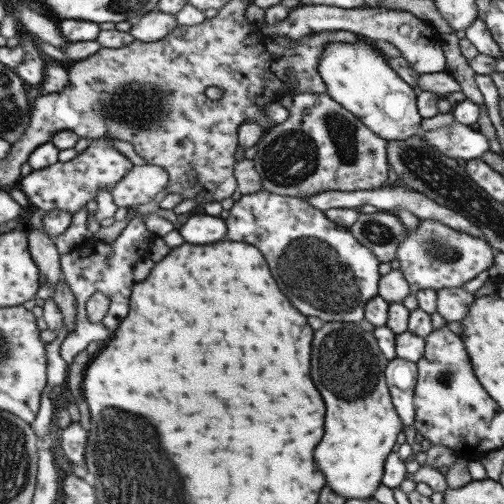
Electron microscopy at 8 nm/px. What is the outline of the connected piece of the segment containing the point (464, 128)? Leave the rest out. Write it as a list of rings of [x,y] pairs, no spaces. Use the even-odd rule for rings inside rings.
[[[453,122],[445,128],[422,131],[422,140],[450,158],[470,160],[481,158],[491,150],[488,138],[468,125]]]

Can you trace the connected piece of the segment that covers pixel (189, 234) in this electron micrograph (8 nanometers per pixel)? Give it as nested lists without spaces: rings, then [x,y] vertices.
[[[191,214],[178,230],[190,244],[212,244],[226,236],[226,223],[221,217],[208,214]]]

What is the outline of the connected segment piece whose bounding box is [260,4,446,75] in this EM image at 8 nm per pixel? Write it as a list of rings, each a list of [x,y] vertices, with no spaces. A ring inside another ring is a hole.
[[[322,4],[300,5],[290,9],[288,16],[276,25],[264,22],[260,27],[267,36],[279,34],[293,40],[322,31],[349,30],[370,43],[376,40],[389,42],[401,52],[401,56],[419,75],[442,72],[446,66],[442,34],[431,24],[408,11],[388,10],[378,6],[343,9]]]

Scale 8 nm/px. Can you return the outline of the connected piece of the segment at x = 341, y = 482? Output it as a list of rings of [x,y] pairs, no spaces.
[[[325,322],[314,334],[312,342],[312,382],[320,390],[326,402],[326,430],[316,448],[316,462],[326,476],[326,482],[336,494],[348,499],[367,499],[382,484],[383,468],[396,446],[399,434],[406,427],[400,420],[385,380],[385,368],[389,363],[378,346],[372,331],[363,330],[360,323]]]

